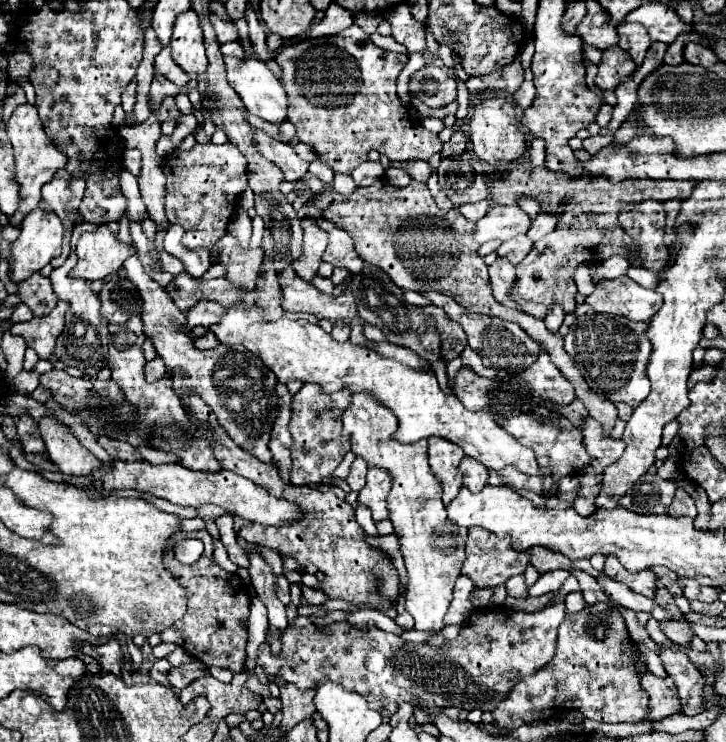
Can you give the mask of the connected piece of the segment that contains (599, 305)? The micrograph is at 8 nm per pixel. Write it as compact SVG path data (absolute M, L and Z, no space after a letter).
M623 275L611 281L599 281L585 303L597 313L623 315L647 323L657 313L657 291L645 289Z

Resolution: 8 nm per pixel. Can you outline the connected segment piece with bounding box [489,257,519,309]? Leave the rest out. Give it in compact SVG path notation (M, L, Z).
M497 257L491 265L489 265L489 277L491 277L491 287L493 287L493 297L503 303L509 305L513 309L519 309L511 299L509 299L509 289L515 281L515 267L509 265L507 259Z

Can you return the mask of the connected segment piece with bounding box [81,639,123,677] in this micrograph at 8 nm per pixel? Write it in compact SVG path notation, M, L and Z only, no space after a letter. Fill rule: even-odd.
M109 639L109 643L105 643L105 645L89 645L89 643L83 643L81 645L81 653L97 659L99 665L101 665L101 669L105 673L115 673L117 677L121 677L123 653L121 653L121 647L119 647L117 639Z

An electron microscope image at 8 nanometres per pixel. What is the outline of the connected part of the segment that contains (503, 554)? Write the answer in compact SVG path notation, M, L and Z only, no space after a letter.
M471 527L469 535L467 535L467 559L463 565L463 575L467 575L475 587L493 587L493 585L501 585L505 583L509 577L525 573L527 565L529 565L529 555L519 553L511 547L509 537L499 539L497 535L481 529L481 527Z

